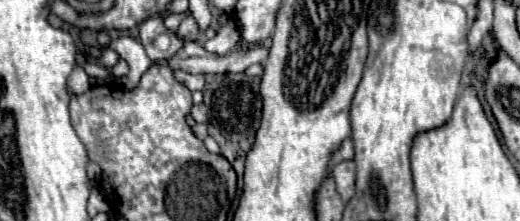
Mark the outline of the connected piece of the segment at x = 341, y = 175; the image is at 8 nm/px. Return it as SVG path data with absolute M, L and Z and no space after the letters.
M342 161L332 169L332 177L336 183L336 191L340 193L342 201L348 203L354 195L354 181L356 181L356 165L354 161Z

